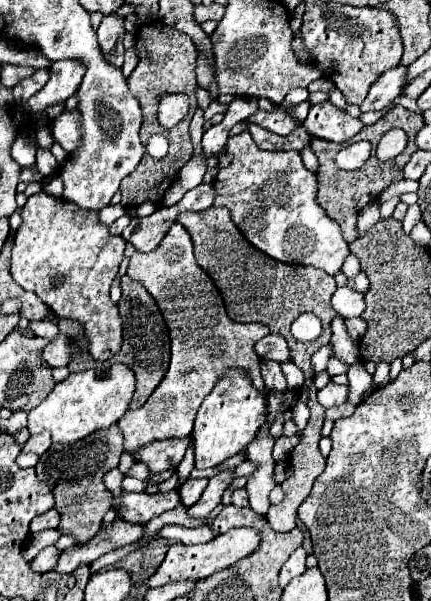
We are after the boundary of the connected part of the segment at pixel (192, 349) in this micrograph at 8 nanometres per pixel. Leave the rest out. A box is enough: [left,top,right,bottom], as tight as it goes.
[118,224,270,452]

